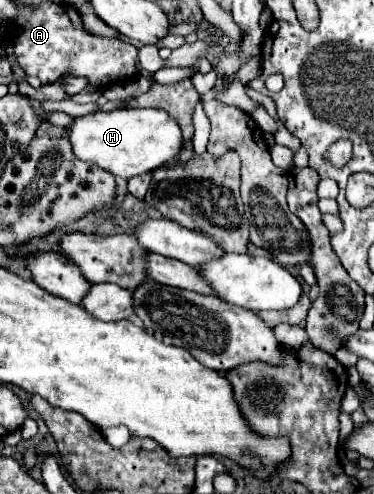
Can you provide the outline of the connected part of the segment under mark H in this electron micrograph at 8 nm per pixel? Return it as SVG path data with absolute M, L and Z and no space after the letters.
M122 107L116 111L88 113L72 119L72 123L66 127L66 137L80 161L96 163L100 169L124 179L144 175L164 165L180 151L182 145L178 123L168 113L158 109Z

